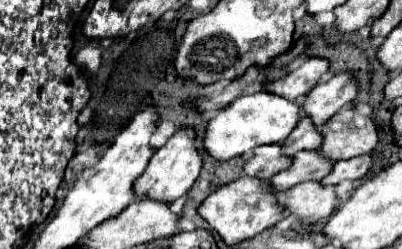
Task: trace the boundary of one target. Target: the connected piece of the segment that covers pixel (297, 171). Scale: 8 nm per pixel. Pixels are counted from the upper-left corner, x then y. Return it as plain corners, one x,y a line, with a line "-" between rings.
313,150
297,152
297,156
293,156
291,166
275,174
269,180
269,184
273,192
283,192
301,182
321,180
321,176
329,172
329,168
333,168
333,164
325,164
325,160
317,160
317,156
313,156

